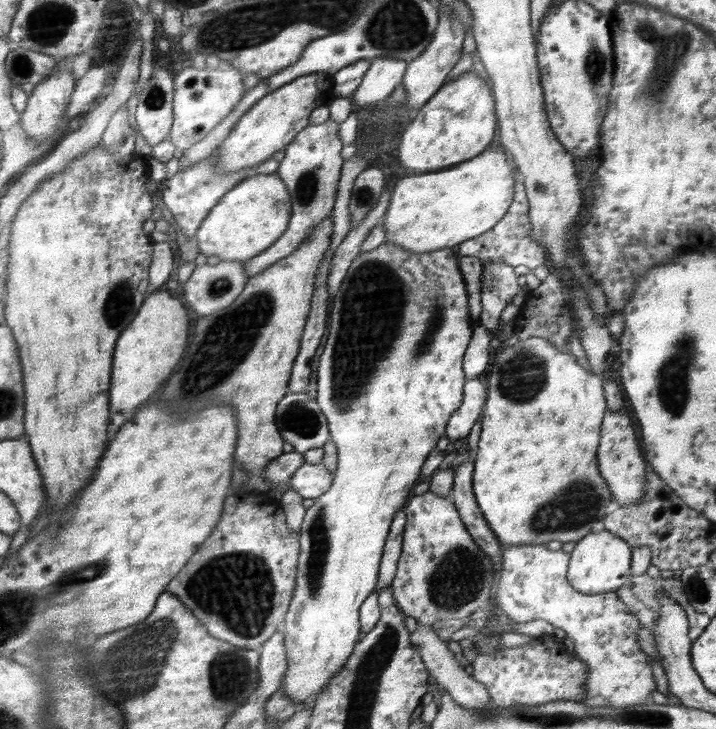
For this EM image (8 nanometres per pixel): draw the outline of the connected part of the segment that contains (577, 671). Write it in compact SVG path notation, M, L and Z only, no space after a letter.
M552 634L538 635L516 648L503 647L496 653L480 653L471 665L471 677L487 688L490 701L498 707L516 703L542 705L557 700L582 701L588 694L585 688L589 678L588 665L582 663L574 652L570 654L563 641Z

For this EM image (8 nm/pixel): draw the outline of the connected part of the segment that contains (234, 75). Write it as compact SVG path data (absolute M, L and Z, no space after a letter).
M188 65L174 76L173 116L174 120L168 138L176 150L186 150L201 141L236 107L245 94L243 75L234 67L222 66L213 69L205 66L195 69Z

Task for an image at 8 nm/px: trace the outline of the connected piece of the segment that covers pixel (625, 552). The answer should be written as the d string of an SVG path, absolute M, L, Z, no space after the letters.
M596 530L576 542L569 563L568 578L578 592L600 594L617 591L630 578L630 544L622 537L603 530Z

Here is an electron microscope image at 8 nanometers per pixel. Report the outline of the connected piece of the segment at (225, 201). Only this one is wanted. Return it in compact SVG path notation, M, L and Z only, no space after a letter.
M278 174L248 178L226 194L209 212L202 226L198 227L198 248L205 257L217 256L221 261L246 262L272 247L282 233L288 230L292 216L292 196Z

